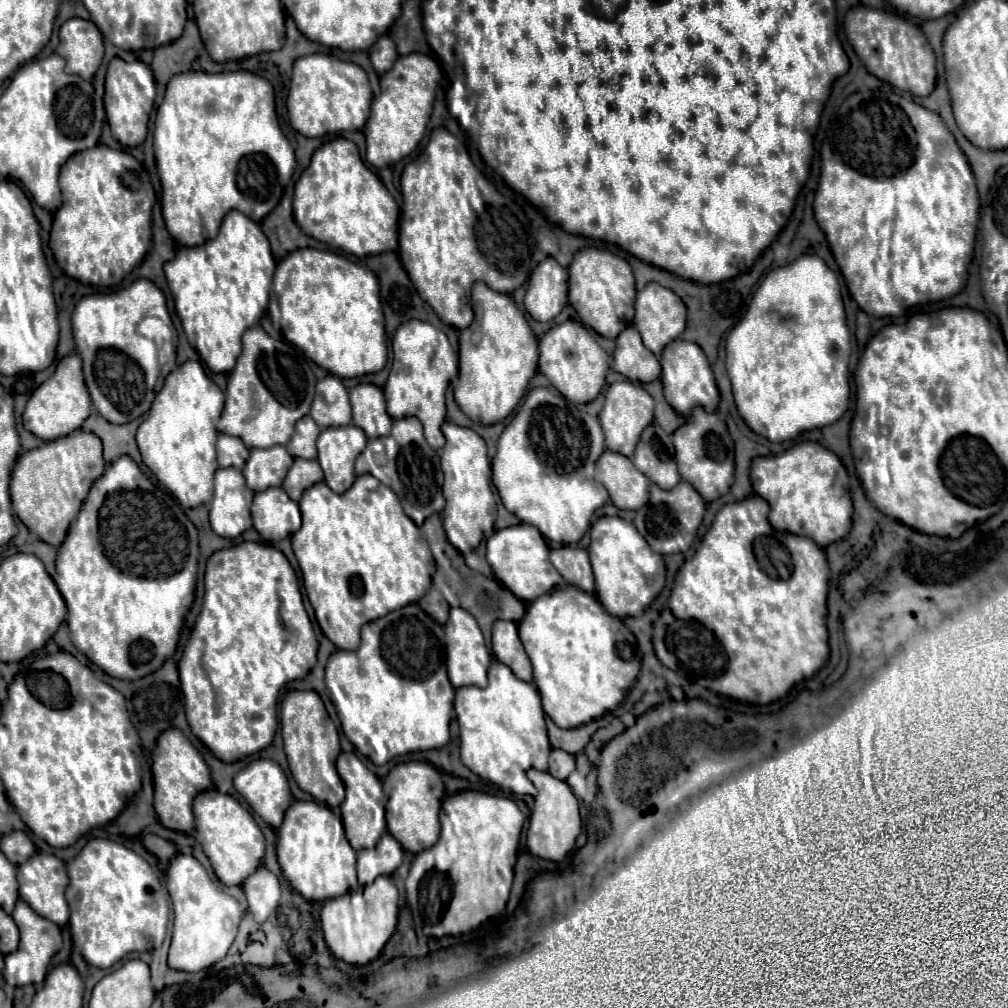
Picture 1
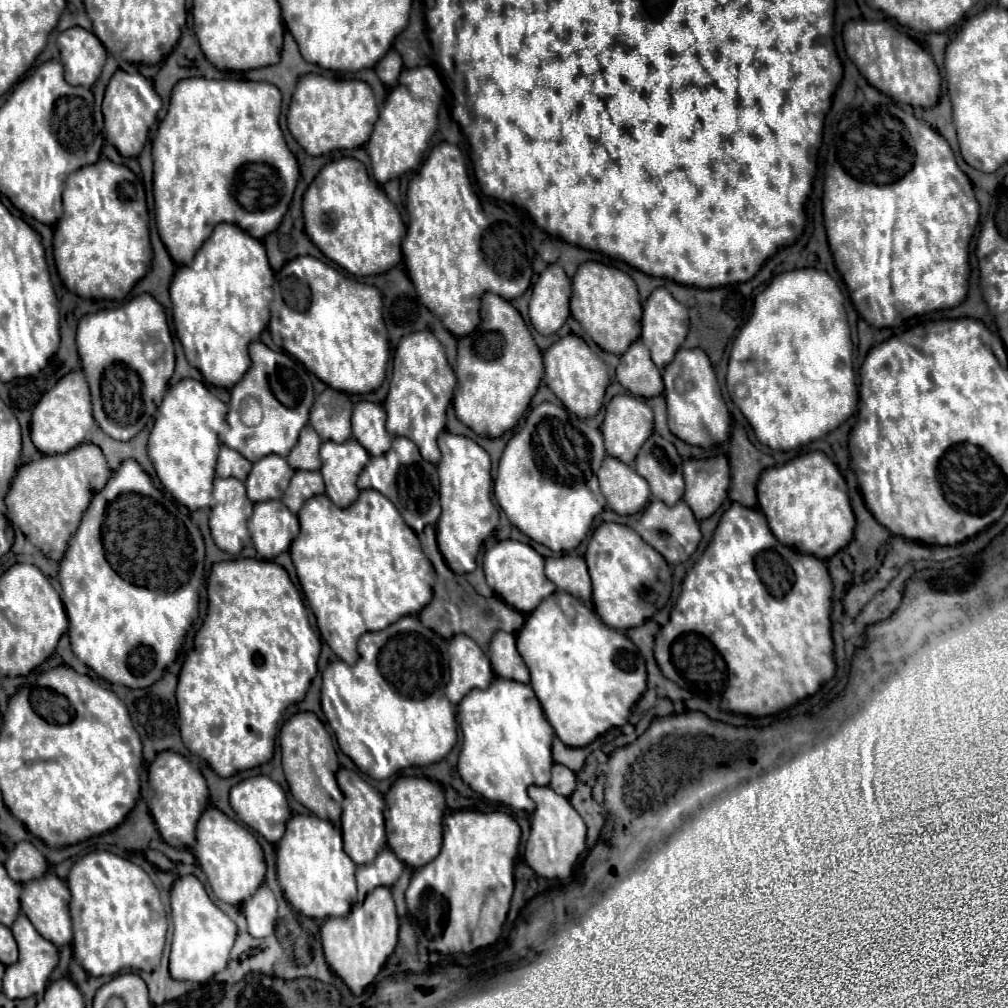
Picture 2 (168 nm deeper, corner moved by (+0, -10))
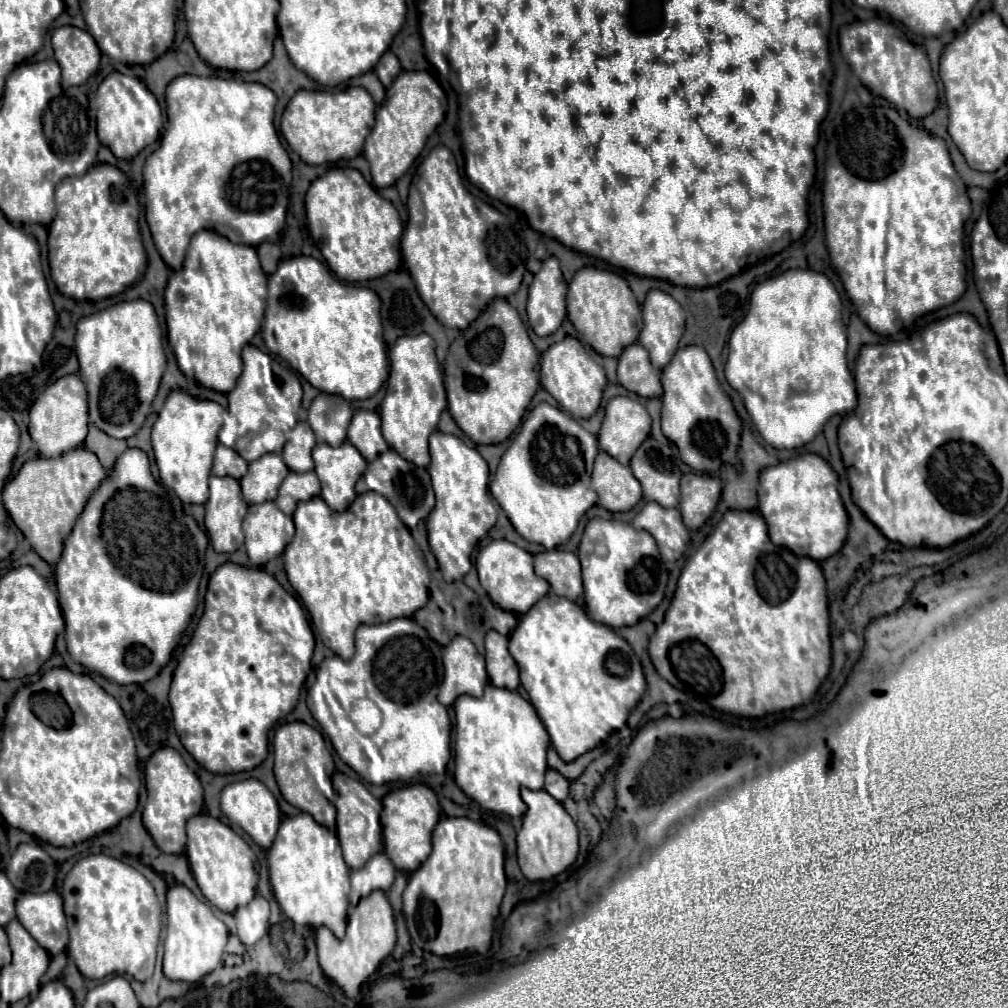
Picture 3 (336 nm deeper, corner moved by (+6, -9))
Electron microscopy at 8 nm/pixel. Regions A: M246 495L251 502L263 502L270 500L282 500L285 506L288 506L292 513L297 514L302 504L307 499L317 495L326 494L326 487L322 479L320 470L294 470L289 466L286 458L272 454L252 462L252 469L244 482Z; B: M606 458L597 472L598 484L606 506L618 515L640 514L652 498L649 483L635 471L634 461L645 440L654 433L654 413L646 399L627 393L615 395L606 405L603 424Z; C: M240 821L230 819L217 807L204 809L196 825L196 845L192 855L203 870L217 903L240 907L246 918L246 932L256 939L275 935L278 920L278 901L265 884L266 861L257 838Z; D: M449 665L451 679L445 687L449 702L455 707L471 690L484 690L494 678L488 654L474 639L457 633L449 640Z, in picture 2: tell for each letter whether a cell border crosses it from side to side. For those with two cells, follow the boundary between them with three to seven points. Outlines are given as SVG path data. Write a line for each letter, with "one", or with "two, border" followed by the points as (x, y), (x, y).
A: two, border (295, 470), (282, 494), (282, 499)
B: two, border (606, 456), (611, 455), (633, 466)
C: two, border (264, 882), (241, 904), (241, 907)
D: one

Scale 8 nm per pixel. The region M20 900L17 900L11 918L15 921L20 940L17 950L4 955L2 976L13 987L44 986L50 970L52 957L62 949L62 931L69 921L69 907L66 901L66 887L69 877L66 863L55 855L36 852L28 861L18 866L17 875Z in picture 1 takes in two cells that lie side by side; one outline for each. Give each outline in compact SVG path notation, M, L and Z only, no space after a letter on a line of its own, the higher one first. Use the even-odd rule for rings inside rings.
M36 852L28 861L18 866L16 878L20 900L25 901L30 909L59 928L68 924L70 913L66 901L66 887L69 886L69 877L65 862L55 855Z
M17 900L11 918L13 918L20 931L20 940L17 950L4 955L2 976L6 983L15 988L24 986L42 987L44 986L46 974L51 968L51 958L62 949L61 928L45 919L45 917L37 915L23 900Z

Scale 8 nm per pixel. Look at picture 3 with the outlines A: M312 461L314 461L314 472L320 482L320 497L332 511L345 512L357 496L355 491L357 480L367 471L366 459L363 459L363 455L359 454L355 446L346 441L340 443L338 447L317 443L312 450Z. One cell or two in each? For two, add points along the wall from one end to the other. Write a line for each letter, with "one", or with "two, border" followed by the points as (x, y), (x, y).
A: one

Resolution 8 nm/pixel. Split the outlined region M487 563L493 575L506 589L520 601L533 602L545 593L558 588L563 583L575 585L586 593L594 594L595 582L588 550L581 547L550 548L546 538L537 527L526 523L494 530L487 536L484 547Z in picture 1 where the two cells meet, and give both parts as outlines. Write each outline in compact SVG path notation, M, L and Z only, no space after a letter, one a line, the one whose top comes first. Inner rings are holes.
M526 523L494 530L487 536L484 547L487 563L493 570L493 575L506 589L520 601L533 602L545 593L563 584L561 574L550 565L546 538L541 536L537 527Z
M581 547L550 548L550 565L561 574L563 583L575 585L586 593L594 594L595 582L588 550Z

